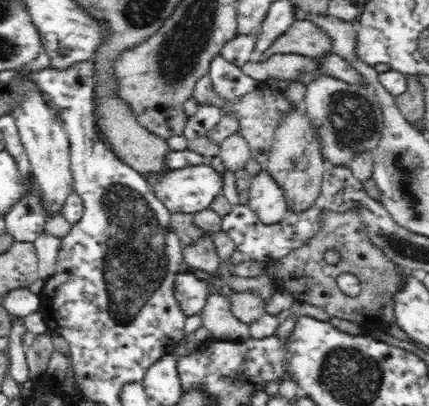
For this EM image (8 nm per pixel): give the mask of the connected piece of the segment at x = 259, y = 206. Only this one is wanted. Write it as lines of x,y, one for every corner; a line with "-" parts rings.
265,167
257,176
251,178
247,205
256,213
262,224
276,224
276,222
282,220
288,214
289,210
289,204
285,199
285,192
278,185
278,182
270,177
270,173
268,173

